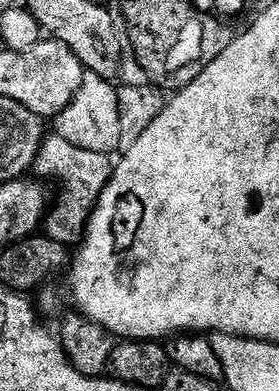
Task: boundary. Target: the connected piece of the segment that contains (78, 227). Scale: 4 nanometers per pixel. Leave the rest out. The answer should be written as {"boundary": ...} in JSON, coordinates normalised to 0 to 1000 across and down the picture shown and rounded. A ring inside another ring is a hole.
{"boundary":[[[183,335],[158,348],[154,371],[125,402],[118,442],[129,455],[197,453],[211,471],[211,506],[194,506],[161,558],[161,604],[204,621],[244,632],[269,632],[294,619],[326,545],[355,522],[362,488],[398,463],[401,425],[308,422],[297,412],[269,412],[276,384],[247,355],[233,355],[208,335]],[[129,442],[129,445],[125,445]]]}

